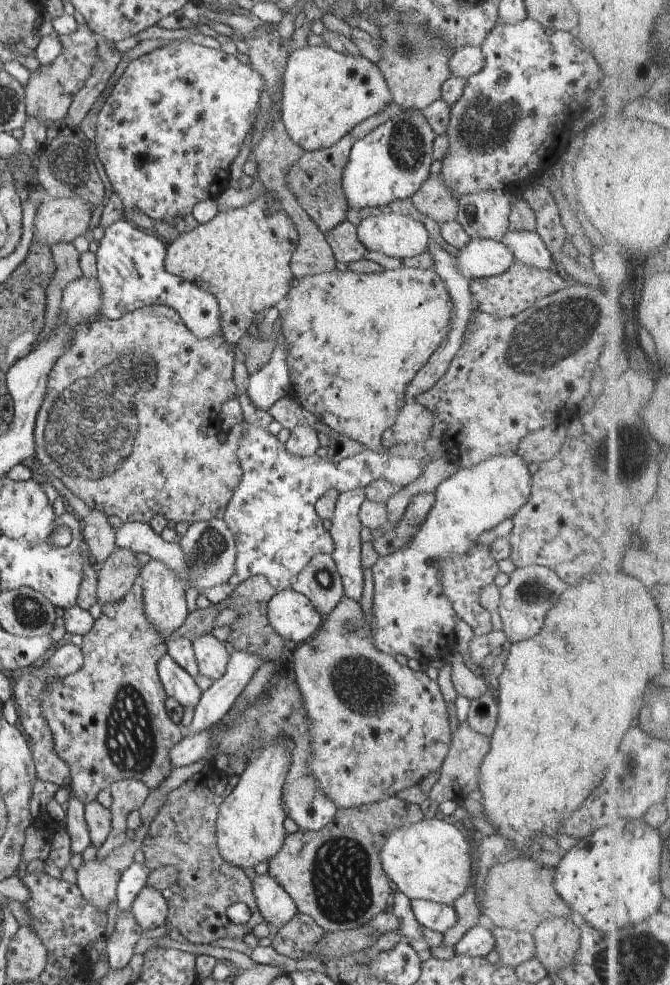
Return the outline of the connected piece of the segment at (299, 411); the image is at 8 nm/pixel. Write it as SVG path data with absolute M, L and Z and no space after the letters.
M287 395L272 404L268 411L274 421L290 431L298 426L314 428L318 421L311 412L304 409L293 397L290 398Z

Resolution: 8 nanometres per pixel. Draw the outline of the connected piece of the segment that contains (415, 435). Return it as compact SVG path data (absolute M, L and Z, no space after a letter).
M415 401L408 402L392 426L394 442L398 445L426 443L435 423L436 419L428 408Z

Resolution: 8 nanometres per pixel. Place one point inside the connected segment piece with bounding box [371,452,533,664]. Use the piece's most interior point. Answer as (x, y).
(414, 617)

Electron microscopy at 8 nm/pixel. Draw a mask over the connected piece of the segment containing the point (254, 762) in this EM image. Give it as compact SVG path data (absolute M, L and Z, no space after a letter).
M276 738L274 742L267 743L267 746L248 762L239 775L238 785L221 803L217 817L217 846L220 855L228 863L242 869L255 867L260 862L272 859L278 850L281 850L288 836L285 830L286 812L284 812L282 792L290 768L289 743L286 743L285 739Z

